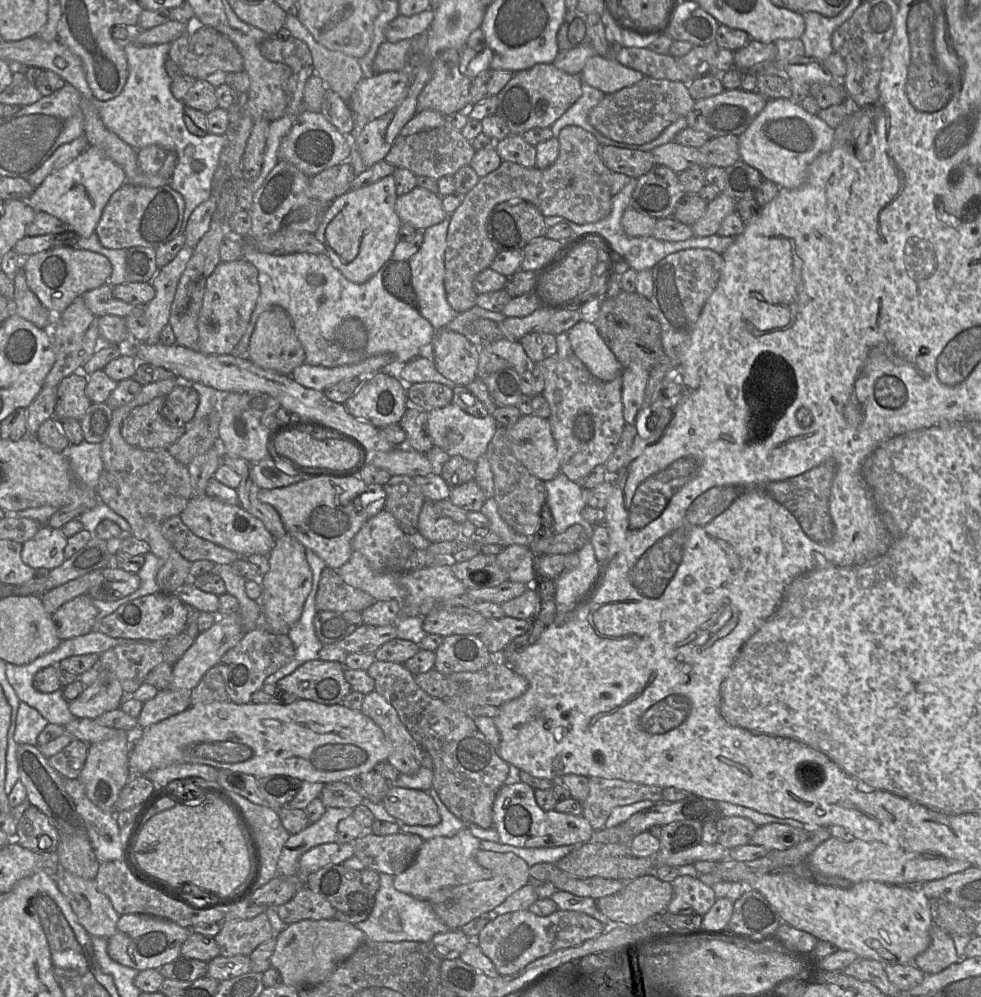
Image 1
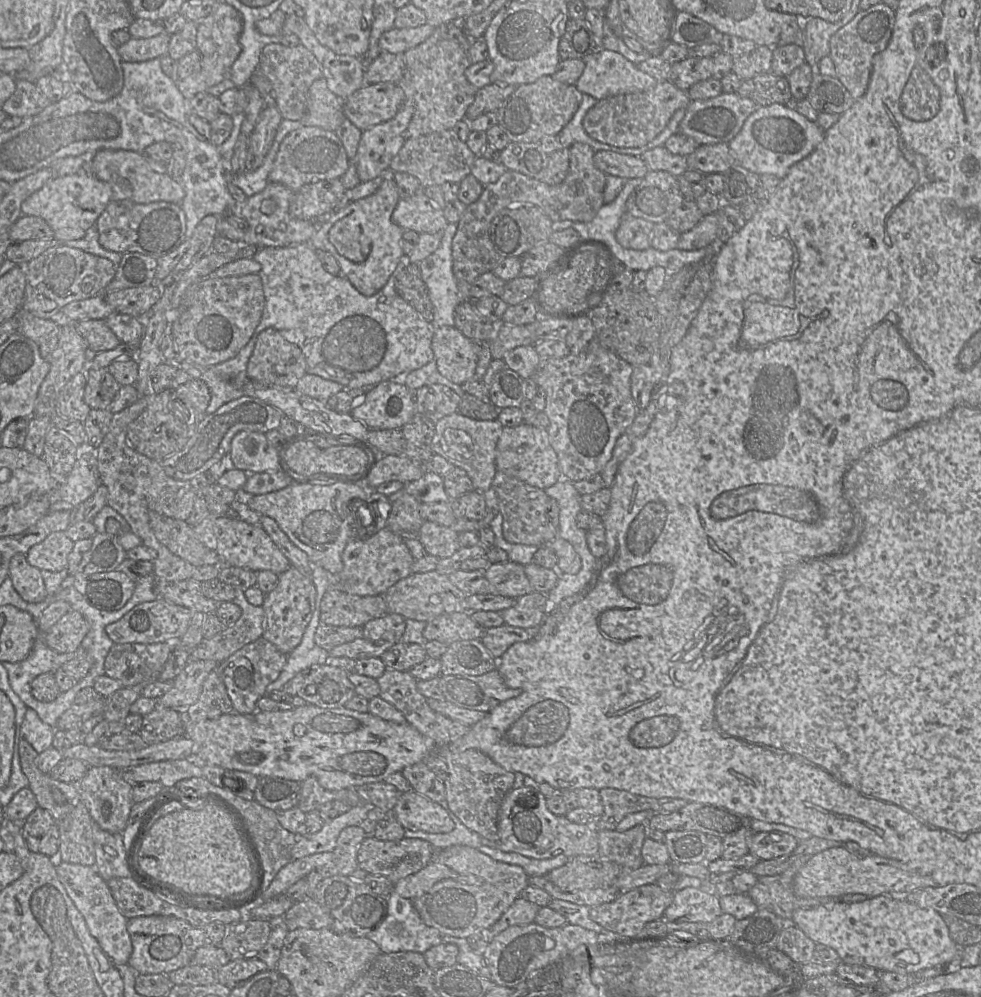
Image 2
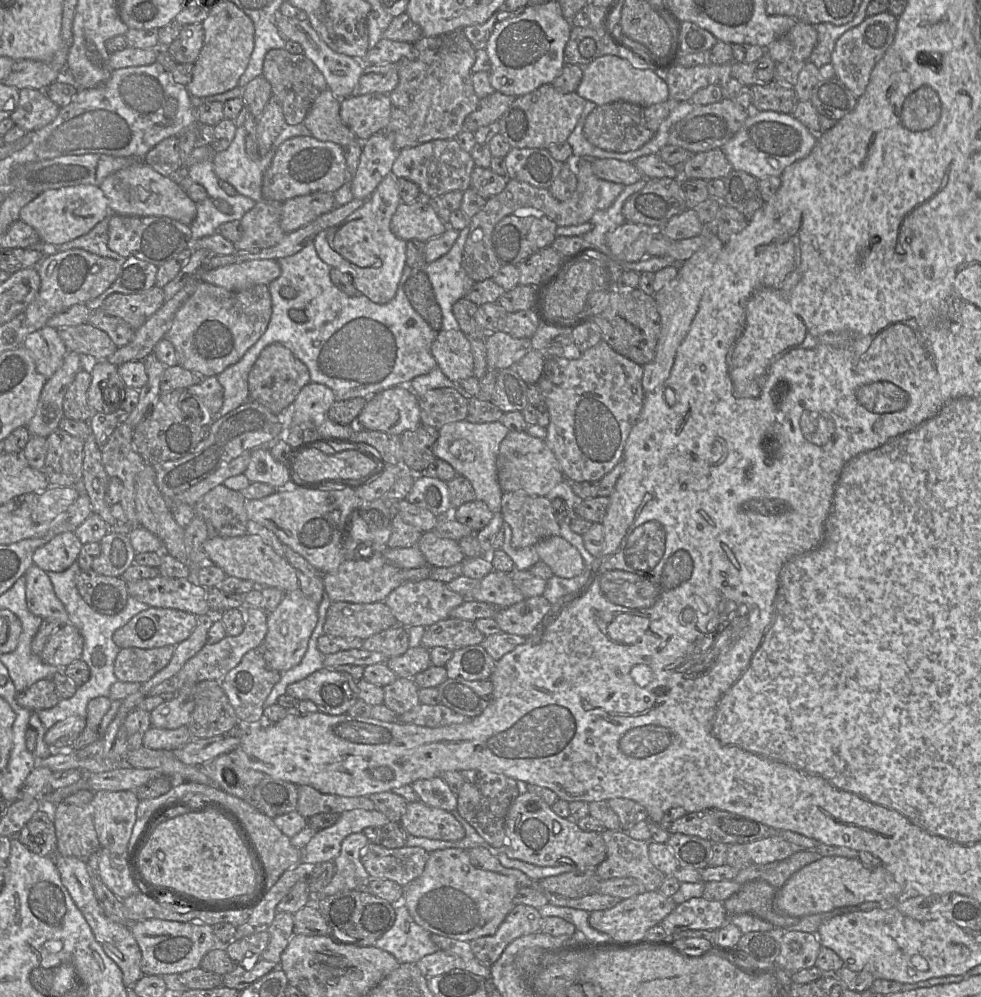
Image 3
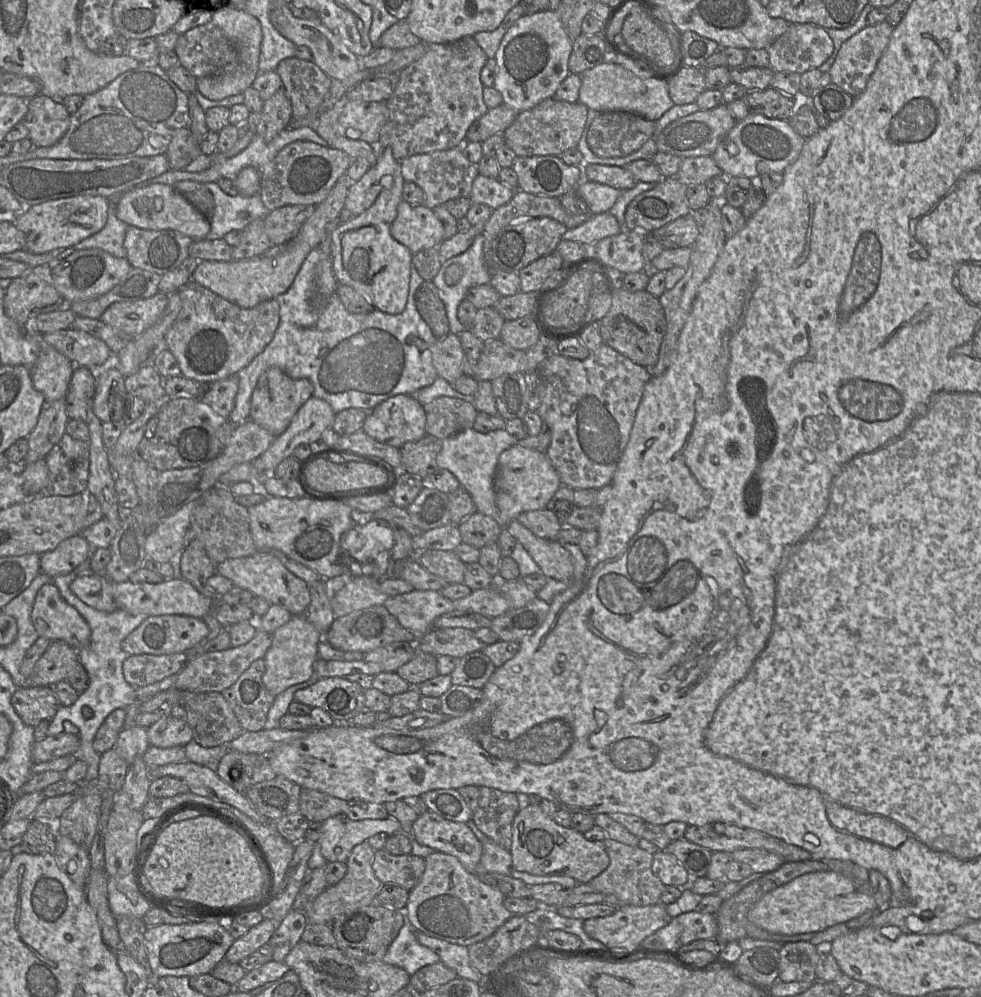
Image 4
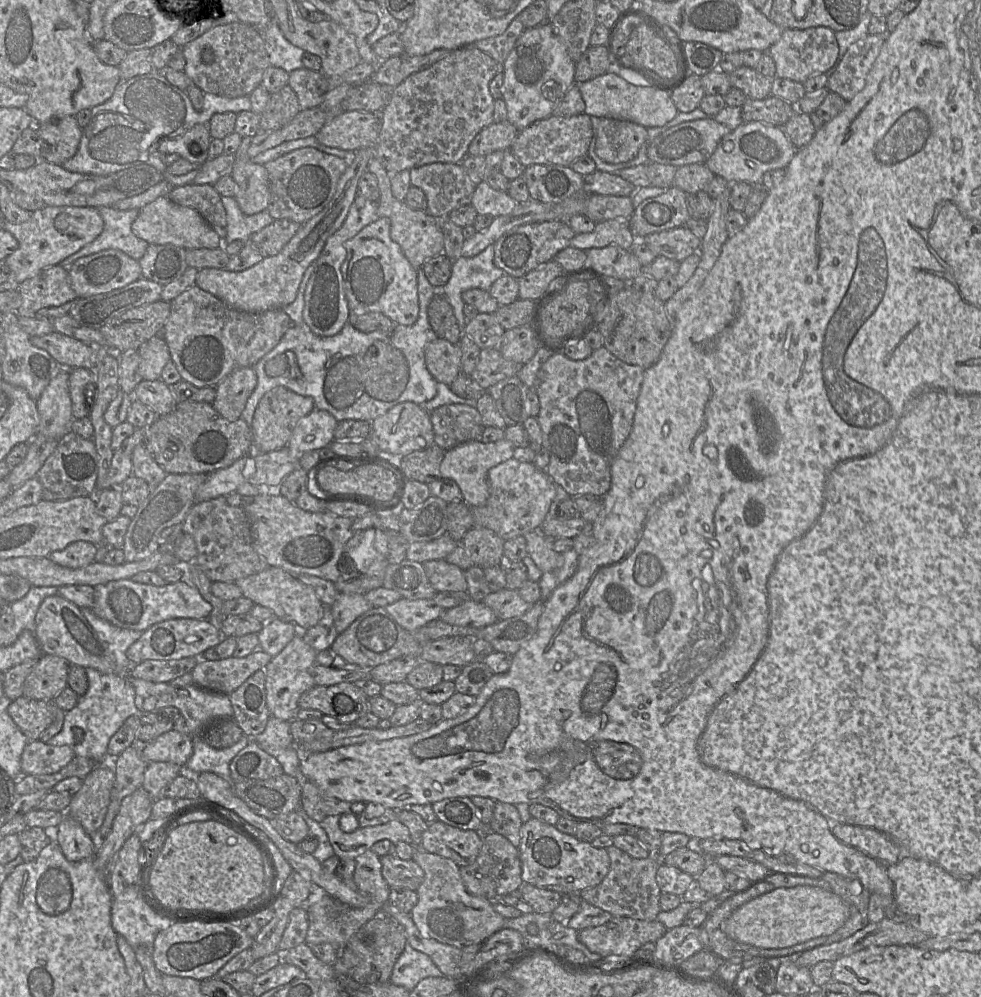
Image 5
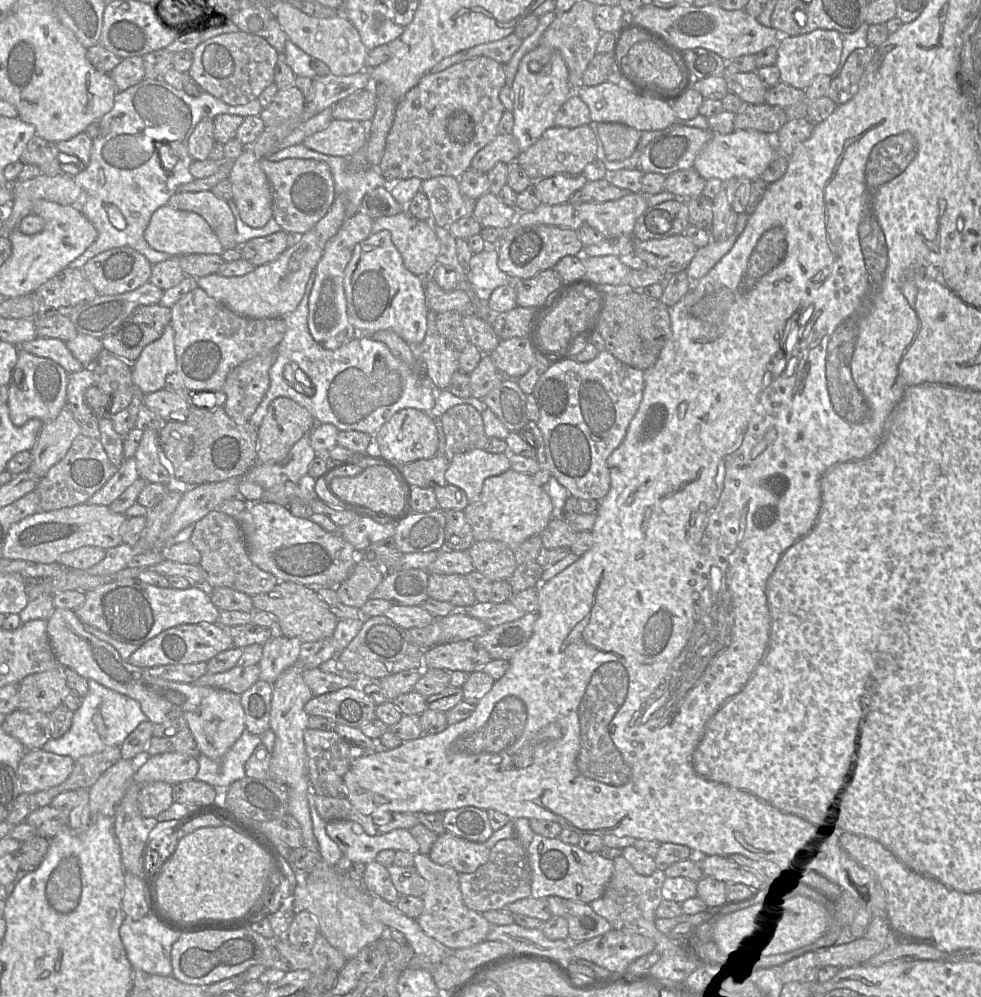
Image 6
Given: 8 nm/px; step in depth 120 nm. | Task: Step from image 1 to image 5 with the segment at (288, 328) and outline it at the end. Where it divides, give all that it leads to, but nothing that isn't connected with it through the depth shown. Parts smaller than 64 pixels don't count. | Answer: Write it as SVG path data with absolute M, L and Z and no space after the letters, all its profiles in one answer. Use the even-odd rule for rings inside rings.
M276 386L260 399L250 425L255 452L271 452L287 446L297 422L314 409L310 396L299 395L284 386Z

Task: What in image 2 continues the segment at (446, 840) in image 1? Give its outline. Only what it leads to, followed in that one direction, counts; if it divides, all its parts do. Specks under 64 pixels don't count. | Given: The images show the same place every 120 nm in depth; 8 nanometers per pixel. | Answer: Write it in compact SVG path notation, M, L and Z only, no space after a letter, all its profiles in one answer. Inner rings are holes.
M430 861L427 866L394 883L394 890L402 897L413 900L427 891L436 883L445 879L458 879L460 875L444 864Z

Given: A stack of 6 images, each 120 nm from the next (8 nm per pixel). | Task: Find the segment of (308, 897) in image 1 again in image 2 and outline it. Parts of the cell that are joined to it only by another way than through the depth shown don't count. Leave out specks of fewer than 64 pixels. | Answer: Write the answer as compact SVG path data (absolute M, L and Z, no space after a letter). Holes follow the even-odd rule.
M313 898L295 902L283 917L289 931L297 928L332 928L332 918Z

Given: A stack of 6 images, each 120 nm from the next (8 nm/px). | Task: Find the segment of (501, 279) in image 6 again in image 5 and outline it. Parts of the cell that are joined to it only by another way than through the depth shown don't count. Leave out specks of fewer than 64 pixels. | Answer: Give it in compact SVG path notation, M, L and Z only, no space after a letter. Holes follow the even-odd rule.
M489 245L474 257L460 257L452 262L452 273L448 282L442 288L436 288L443 293L450 303L459 324L461 334L465 333L466 321L463 314L464 301L462 293L469 289L489 291L492 284L505 274L494 264L494 246Z

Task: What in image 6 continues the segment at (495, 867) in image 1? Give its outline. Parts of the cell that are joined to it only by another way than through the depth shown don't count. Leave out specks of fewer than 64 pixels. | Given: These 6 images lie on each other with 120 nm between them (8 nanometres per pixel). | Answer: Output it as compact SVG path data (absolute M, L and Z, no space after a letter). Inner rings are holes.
M421 853L414 855L414 867L427 883L426 891L421 896L423 911L416 919L423 932L453 950L468 948L486 940L492 925L482 913L471 910L464 904L459 873L450 866L434 863L428 855Z

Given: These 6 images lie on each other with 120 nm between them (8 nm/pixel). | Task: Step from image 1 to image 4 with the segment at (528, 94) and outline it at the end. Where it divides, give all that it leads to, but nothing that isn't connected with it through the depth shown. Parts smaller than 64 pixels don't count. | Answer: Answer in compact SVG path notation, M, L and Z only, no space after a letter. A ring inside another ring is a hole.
M545 99L535 107L519 112L513 123L504 131L505 144L517 157L560 156L569 149L577 148L587 120L588 107L579 103Z

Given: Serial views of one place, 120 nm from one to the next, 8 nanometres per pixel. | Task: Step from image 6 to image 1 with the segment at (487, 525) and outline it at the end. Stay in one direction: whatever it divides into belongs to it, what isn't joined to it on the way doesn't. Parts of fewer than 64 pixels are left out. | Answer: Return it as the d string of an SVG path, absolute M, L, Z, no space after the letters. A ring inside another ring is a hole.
M534 414L523 415L512 426L505 426L514 456L540 480L547 482L560 473L559 454L549 420Z

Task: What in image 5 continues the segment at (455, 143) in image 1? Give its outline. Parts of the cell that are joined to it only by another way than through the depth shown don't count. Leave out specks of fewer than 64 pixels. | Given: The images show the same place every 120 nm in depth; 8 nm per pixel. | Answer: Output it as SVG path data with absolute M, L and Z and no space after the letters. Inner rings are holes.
M432 163L410 170L411 185L420 188L427 199L427 212L437 220L447 219L449 214L462 206L470 205L476 185L461 163Z

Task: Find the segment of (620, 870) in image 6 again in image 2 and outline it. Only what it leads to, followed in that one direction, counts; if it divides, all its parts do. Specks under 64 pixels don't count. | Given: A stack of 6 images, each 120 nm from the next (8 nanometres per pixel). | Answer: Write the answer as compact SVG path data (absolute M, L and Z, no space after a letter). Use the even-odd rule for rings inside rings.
M638 824L625 832L599 830L598 854L623 869L636 870L645 864L641 849L646 838L647 824Z

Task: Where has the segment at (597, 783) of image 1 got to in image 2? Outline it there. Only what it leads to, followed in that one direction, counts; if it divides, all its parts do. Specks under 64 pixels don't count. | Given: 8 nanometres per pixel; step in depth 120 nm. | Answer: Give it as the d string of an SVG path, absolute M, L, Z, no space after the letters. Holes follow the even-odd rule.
M603 788L599 794L604 807L603 814L593 820L593 827L599 830L616 830L617 825L629 814L640 811L659 810L661 800L632 794L625 790Z

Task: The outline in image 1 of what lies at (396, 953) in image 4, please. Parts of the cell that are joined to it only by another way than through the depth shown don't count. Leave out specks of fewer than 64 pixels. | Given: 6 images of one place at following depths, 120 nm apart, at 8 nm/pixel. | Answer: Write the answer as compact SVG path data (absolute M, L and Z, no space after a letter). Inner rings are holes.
M379 873L380 887L374 894L375 903L370 916L356 926L365 933L367 940L378 942L418 941L430 943L437 933L447 933L451 928L447 926L433 911L428 900L420 900L408 894L398 891L394 887L394 876Z

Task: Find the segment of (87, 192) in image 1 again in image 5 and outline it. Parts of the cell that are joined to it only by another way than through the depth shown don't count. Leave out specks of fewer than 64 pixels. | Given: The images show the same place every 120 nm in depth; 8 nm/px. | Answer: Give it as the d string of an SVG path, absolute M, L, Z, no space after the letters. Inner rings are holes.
M47 206L32 212L28 221L14 224L6 220L3 228L18 241L19 246L5 259L9 281L18 285L36 276L41 270L59 265L61 261L95 240L104 228L104 221L95 207Z

